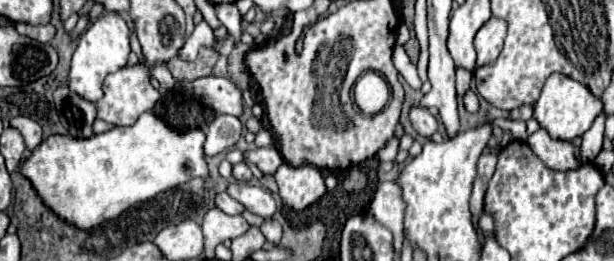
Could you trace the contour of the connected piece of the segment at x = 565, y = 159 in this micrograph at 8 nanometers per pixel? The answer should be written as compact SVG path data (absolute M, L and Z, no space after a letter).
M544 128L528 136L526 144L552 170L572 170L580 166L580 148L566 140L554 140Z

